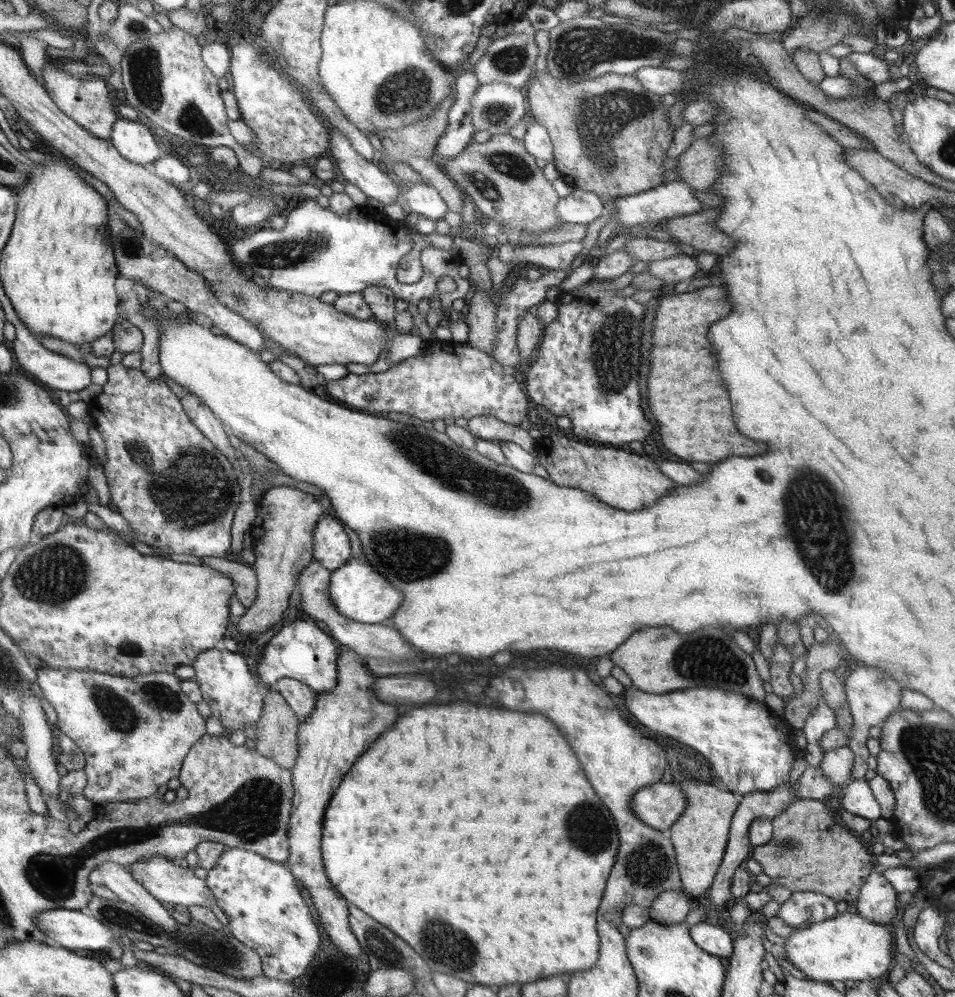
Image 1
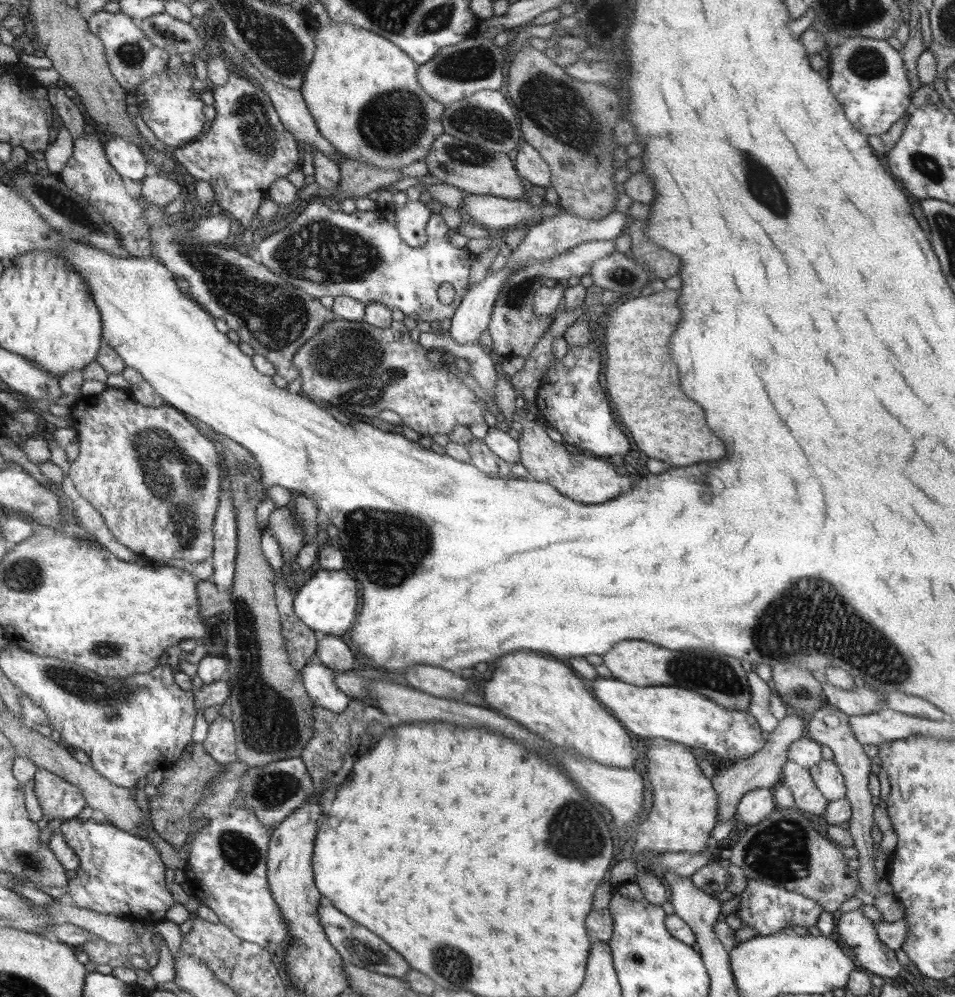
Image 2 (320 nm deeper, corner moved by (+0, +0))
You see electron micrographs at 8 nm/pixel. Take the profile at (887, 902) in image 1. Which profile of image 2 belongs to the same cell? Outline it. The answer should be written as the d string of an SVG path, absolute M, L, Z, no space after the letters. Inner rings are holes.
M860 909L842 913L840 918L838 918L838 922L836 922L836 932L840 936L838 941L852 955L857 968L871 975L877 974L887 981L898 976L898 974L901 976L907 974L908 969L900 965L898 959L896 959L895 951L890 950L885 944L882 944L875 931L874 923Z

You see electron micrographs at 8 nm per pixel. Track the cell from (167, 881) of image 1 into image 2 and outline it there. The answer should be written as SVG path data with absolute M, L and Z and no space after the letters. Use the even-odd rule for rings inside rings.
M99 816L64 820L58 832L80 858L76 878L67 887L69 900L79 907L129 921L155 923L164 918L166 910L176 902L164 884L166 868L160 852L148 838L120 830Z

